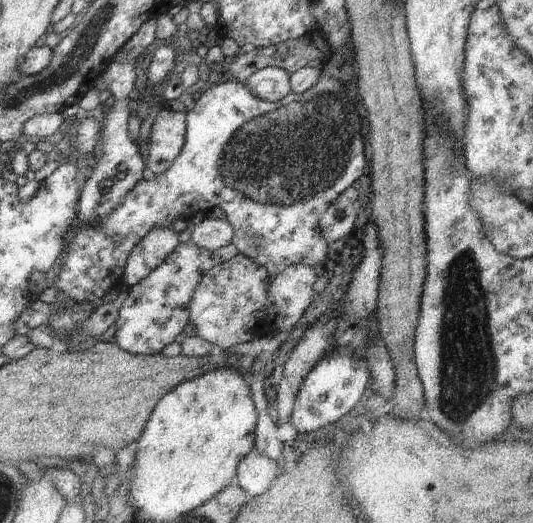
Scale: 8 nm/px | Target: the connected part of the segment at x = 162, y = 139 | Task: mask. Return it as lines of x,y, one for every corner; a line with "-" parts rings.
161,109
150,136
149,171
157,177
173,168
188,143
188,116
185,111

